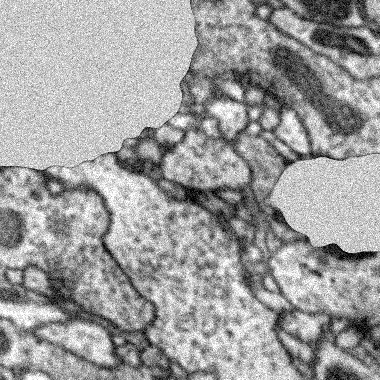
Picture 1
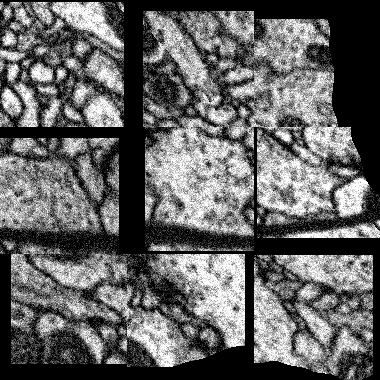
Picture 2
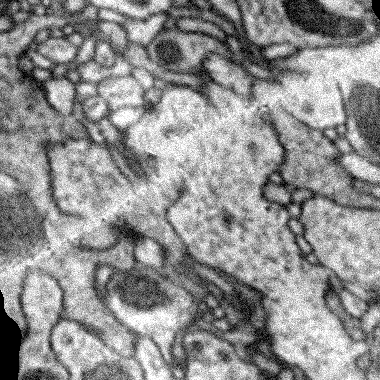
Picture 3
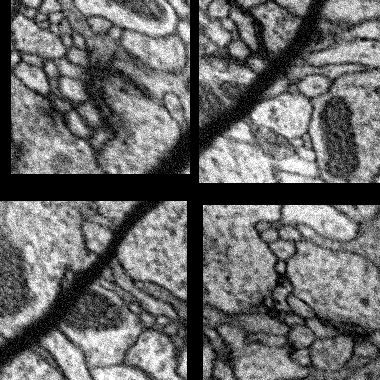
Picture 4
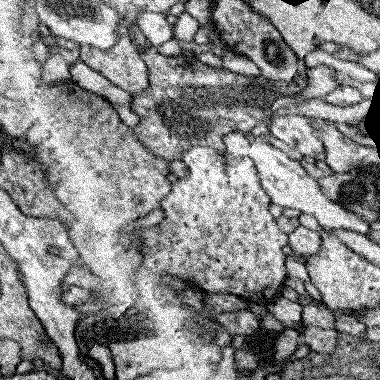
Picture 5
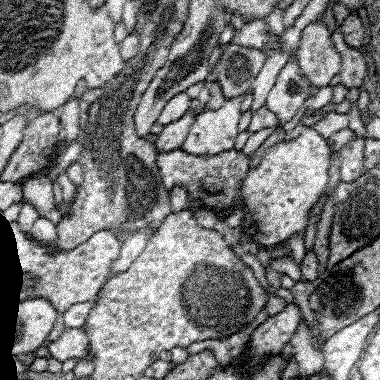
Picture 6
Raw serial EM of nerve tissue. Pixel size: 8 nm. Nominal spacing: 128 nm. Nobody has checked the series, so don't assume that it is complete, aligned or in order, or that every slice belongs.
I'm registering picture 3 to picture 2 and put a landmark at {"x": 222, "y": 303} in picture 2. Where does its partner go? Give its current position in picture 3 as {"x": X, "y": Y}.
{"x": 289, "y": 337}

